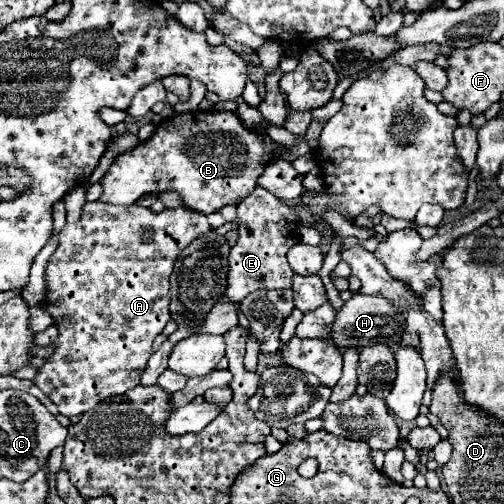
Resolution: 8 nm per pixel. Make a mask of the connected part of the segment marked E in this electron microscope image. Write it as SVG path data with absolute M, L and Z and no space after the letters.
M257 186L245 200L237 206L239 218L239 240L231 248L229 256L229 276L227 276L227 300L241 302L247 294L261 290L261 288L289 288L293 270L287 264L287 250L299 242L295 232L297 214L291 212L289 204L267 192L265 188Z

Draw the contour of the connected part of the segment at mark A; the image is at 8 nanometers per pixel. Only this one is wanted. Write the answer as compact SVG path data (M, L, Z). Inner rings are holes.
M101 200L85 202L77 228L61 230L59 246L47 264L47 296L43 302L59 328L59 338L55 342L57 350L47 364L39 368L33 382L57 404L63 416L79 416L91 410L99 400L125 394L139 386L141 374L153 352L153 338L159 336L171 320L169 276L173 272L173 262L183 246L207 230L211 230L207 216L187 206L153 214L149 208L137 204L111 206Z

